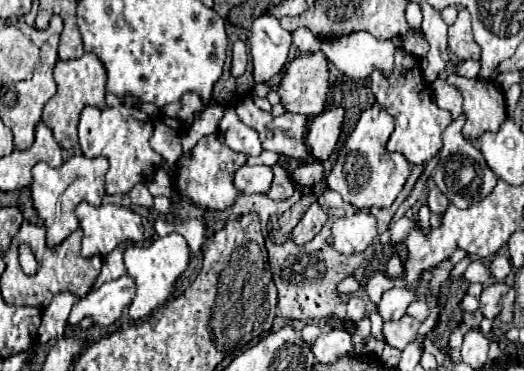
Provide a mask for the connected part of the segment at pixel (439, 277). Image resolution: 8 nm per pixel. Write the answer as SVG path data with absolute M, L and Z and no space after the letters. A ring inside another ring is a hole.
M438 265L436 273L434 273L434 281L432 281L432 291L434 291L434 295L438 295L438 289L440 289L440 285L448 279L452 267L454 267L454 265Z

